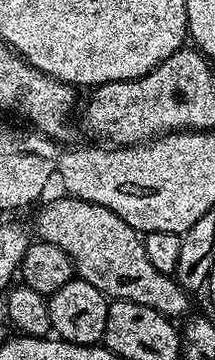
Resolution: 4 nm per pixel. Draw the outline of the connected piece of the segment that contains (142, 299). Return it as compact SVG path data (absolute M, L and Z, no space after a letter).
M67 194L61 197L61 200L50 201L37 214L35 235L58 246L58 250L66 250L79 279L90 282L90 286L112 300L129 300L138 306L150 306L150 310L158 310L169 318L189 315L189 293L175 278L162 274L162 270L151 264L141 233L122 222L118 214L106 210L106 206L77 200Z

